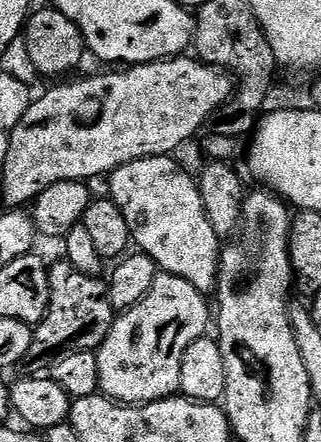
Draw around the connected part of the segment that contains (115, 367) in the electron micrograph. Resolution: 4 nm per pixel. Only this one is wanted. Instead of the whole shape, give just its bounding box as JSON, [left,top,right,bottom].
[95,272,212,405]

